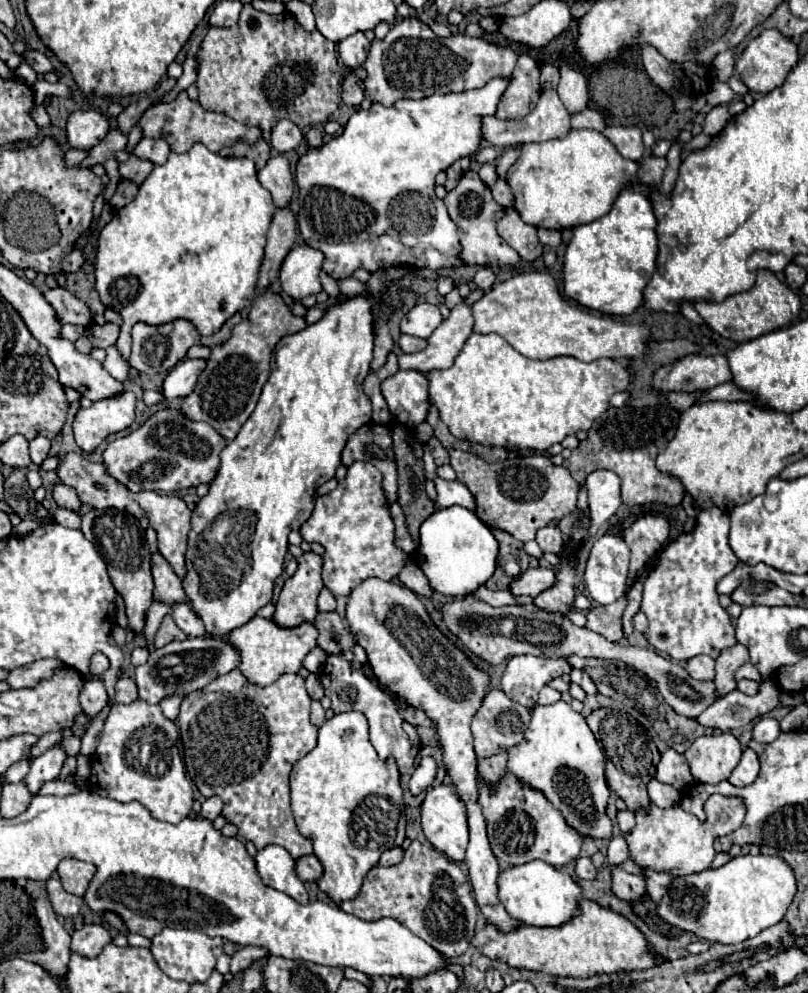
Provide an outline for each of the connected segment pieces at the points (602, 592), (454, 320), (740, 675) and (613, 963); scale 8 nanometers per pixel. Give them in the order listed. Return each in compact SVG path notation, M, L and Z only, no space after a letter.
M603 535L593 543L585 567L585 587L593 601L605 605L625 595L629 549L621 537Z
M459 303L455 309L451 309L451 317L443 321L427 339L427 347L423 351L399 355L399 367L415 369L421 373L429 373L433 369L449 369L471 333L473 333L471 305Z
M745 663L743 667L740 667L735 672L735 679L739 681L740 679L753 679L753 681L757 681L757 683L761 683L763 679L759 677L759 673L757 673L757 669L751 665L751 663Z
M581 899L579 915L559 927L531 927L523 923L503 933L493 923L487 923L473 935L471 945L491 961L505 961L509 967L557 977L593 977L595 973L649 969L663 961L649 953L647 939L631 921L589 899Z

